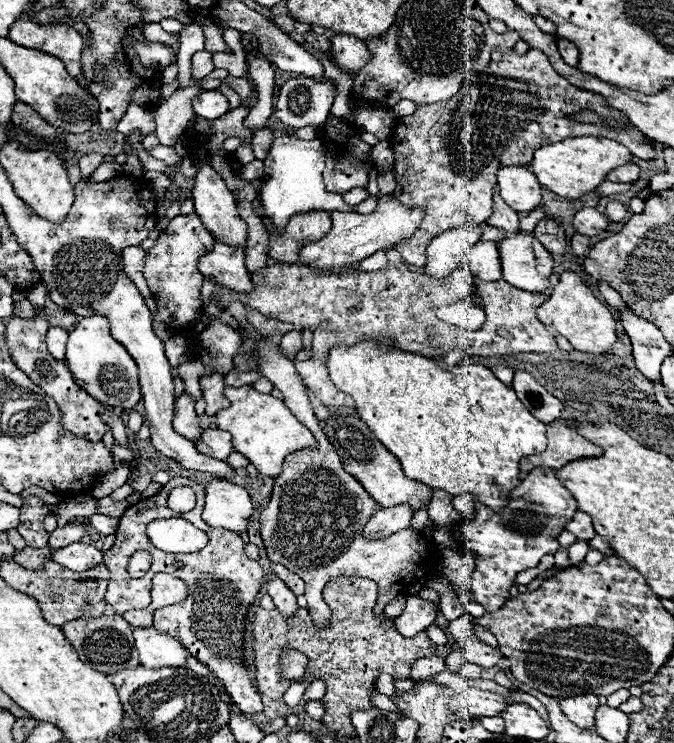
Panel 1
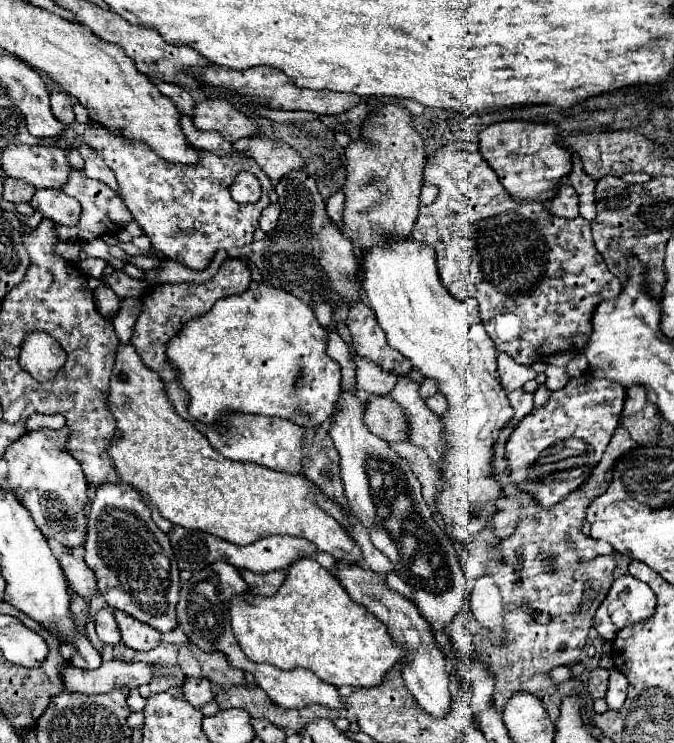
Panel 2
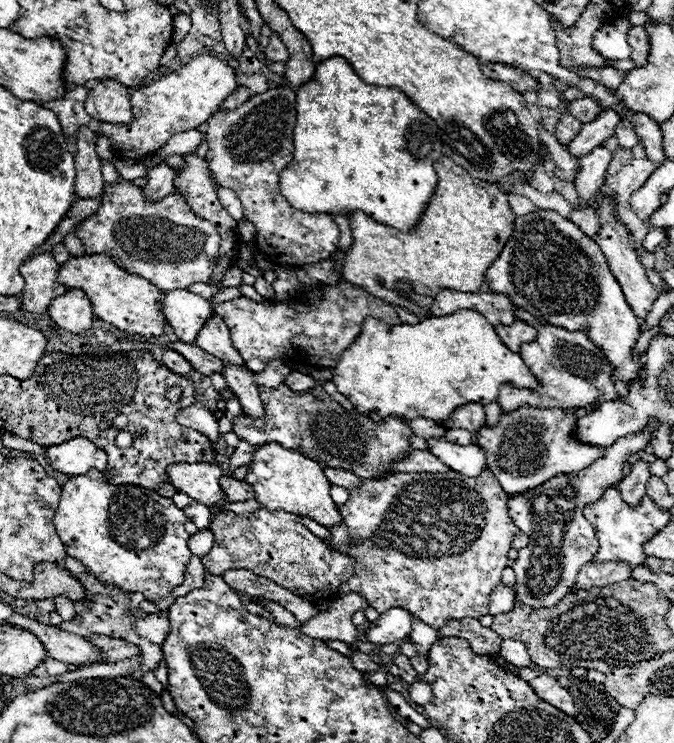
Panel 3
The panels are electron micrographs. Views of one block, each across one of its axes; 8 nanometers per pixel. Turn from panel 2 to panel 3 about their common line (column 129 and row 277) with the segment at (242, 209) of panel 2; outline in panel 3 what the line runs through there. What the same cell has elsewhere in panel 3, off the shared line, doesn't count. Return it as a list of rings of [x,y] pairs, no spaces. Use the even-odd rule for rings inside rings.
[[[128,180],[106,184],[102,206],[82,220],[74,234],[82,240],[86,254],[110,256],[120,268],[146,278],[160,290],[178,290],[194,282],[208,282],[220,248],[216,226],[194,216],[182,194],[174,192],[156,204],[148,204],[142,190]]]

